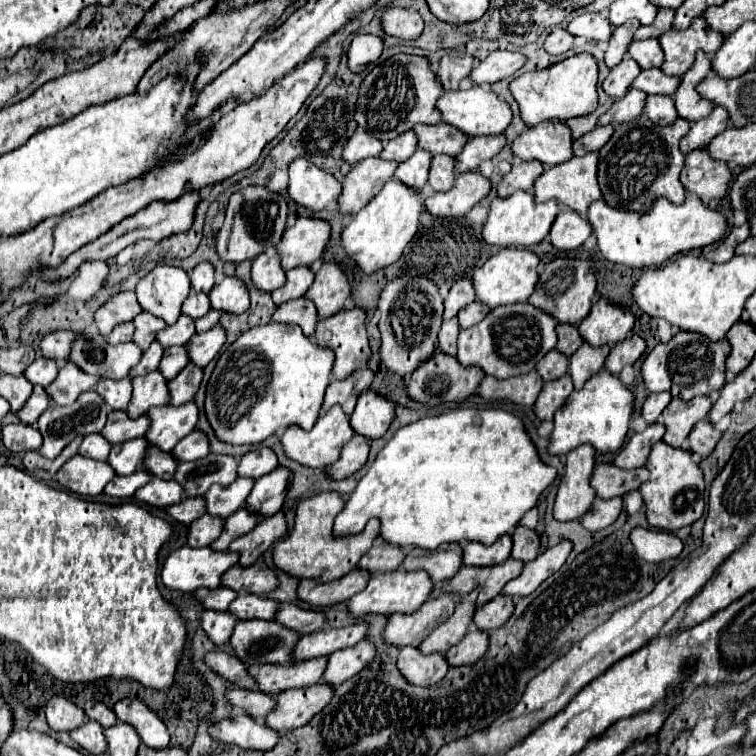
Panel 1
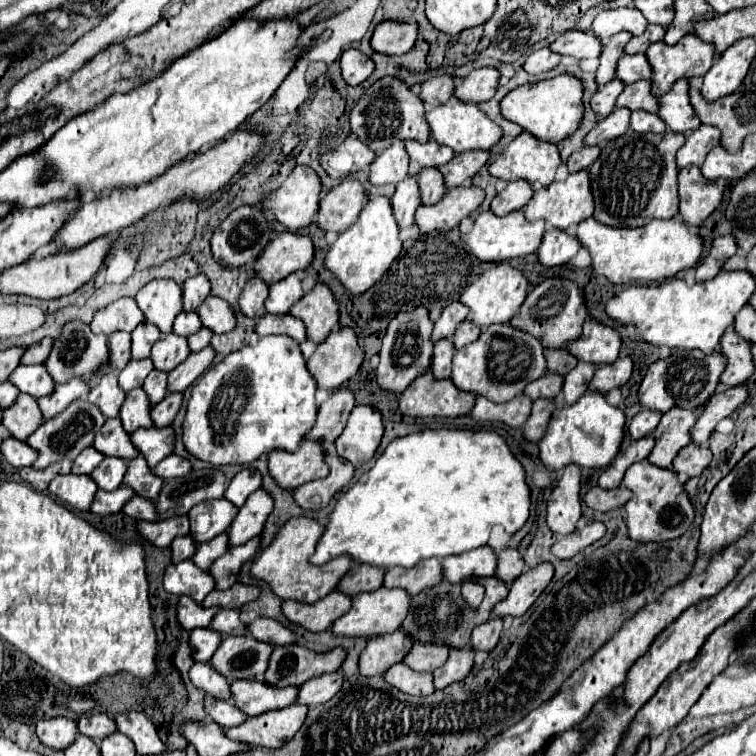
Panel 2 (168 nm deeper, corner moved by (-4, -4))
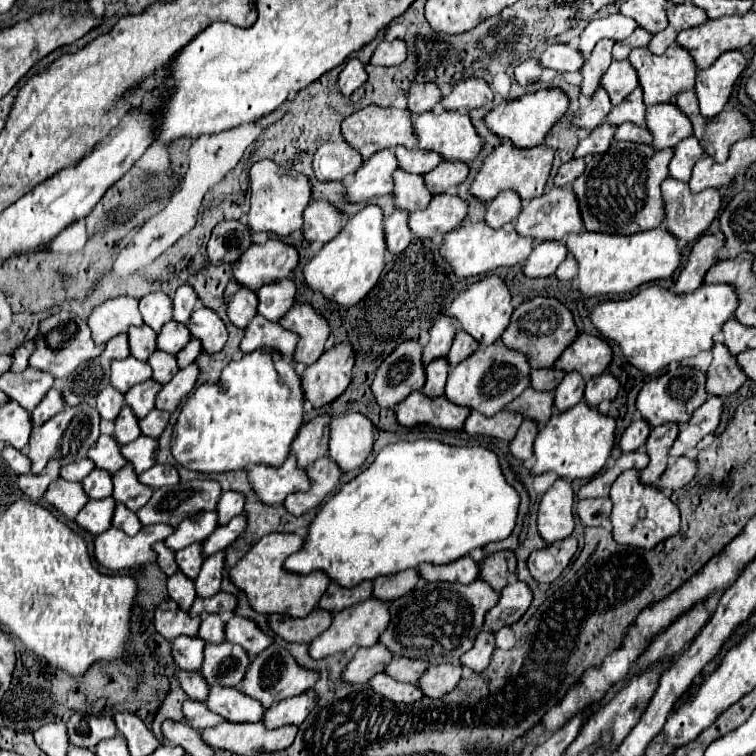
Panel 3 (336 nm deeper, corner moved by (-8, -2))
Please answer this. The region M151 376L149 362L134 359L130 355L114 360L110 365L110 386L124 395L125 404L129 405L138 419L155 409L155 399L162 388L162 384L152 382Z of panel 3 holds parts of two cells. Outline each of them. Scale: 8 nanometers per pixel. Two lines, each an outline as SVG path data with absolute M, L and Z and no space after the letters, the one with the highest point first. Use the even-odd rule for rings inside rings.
M130 355L125 359L114 360L110 365L110 386L123 395L133 386L150 380L151 376L149 362L134 359Z
M150 379L133 386L125 393L125 404L129 405L134 417L144 418L155 409L155 399L161 388L162 384L153 383Z

